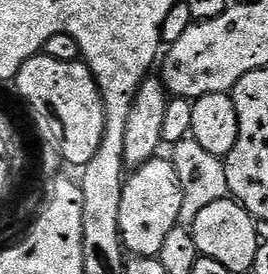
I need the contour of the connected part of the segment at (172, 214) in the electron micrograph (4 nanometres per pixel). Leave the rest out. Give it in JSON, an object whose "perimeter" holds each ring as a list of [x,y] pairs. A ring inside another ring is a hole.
{"perimeter":[[[154,157],[139,169],[133,170],[122,182],[120,195],[120,235],[127,254],[134,257],[157,258],[164,239],[179,228],[182,188],[173,160]]]}

